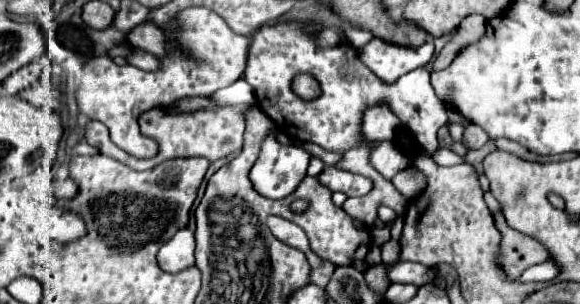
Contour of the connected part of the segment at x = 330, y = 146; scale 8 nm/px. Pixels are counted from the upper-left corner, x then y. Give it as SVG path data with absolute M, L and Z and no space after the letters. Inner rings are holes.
M297 24L265 26L255 32L243 78L253 88L255 104L277 122L279 130L299 142L317 144L327 152L343 154L361 144L361 118L369 106L391 102L391 110L401 120L401 126L409 130L418 148L427 154L437 150L435 134L449 120L445 104L435 96L429 84L429 72L425 68L411 70L396 82L387 84L361 64L357 52L349 44L319 50L311 42L311 32L301 32ZM299 72L309 72L319 80L323 88L321 98L315 102L303 102L291 94L291 80Z

